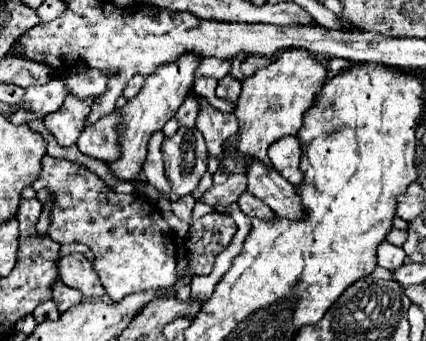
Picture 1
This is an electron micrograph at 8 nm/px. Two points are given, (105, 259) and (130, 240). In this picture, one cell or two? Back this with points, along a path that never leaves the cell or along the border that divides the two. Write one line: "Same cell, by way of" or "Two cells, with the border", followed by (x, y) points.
Same cell, by way of (118, 260)

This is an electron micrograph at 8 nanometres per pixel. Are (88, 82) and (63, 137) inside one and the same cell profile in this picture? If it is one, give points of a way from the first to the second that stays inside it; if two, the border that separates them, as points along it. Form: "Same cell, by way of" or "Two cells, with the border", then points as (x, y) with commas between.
Two cells, with the border (69, 95), (75, 96), (80, 100), (89, 97), (94, 98)

